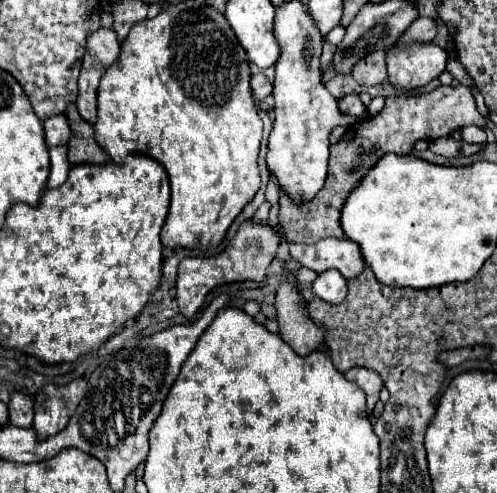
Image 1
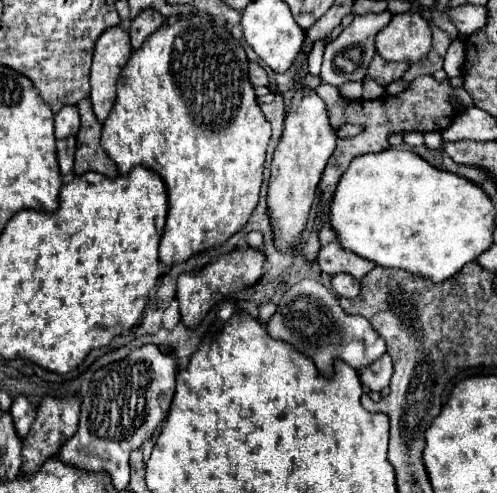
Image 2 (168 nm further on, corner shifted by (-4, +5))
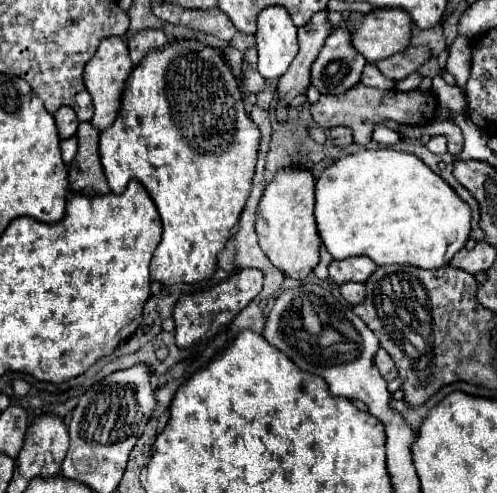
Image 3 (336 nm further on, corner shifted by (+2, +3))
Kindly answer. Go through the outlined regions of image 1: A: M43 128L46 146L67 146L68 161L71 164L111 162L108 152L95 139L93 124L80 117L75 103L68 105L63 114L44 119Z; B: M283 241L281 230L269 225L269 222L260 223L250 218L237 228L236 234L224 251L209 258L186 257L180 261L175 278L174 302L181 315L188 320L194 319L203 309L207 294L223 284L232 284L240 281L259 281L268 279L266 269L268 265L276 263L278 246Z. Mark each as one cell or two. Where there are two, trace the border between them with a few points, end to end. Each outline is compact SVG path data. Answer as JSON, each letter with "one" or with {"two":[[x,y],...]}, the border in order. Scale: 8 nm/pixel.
{"A":{"two":[[63,114],[67,119],[70,130],[67,145]]},"B":"one"}

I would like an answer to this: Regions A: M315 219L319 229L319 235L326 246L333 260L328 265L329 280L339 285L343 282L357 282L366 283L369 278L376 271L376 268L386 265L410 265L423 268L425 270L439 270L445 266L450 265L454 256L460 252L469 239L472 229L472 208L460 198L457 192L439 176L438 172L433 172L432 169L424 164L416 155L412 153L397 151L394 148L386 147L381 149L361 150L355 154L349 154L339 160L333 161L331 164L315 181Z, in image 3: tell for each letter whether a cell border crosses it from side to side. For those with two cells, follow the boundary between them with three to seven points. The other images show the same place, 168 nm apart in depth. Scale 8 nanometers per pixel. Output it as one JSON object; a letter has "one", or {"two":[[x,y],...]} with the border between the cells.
{"A":{"two":[[333,259],[366,255],[379,266]]}}

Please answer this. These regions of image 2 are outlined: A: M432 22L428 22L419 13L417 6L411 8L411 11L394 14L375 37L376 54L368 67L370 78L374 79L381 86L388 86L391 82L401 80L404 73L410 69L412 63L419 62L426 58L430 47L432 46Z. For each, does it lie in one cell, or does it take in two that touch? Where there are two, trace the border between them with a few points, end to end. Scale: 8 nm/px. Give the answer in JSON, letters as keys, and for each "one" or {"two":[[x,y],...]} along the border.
{"A":{"two":[[376,53],[387,61],[407,61],[411,64]]}}

